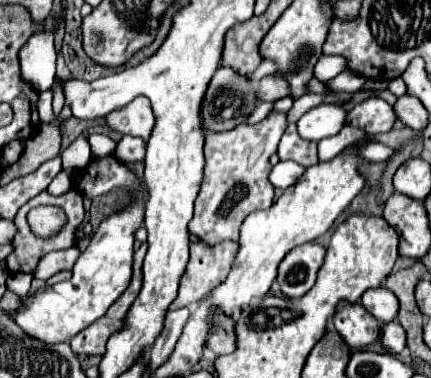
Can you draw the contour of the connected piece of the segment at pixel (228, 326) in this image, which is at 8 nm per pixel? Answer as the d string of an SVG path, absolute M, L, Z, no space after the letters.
M218 309L212 311L212 329L206 347L216 355L234 351L234 321L228 315L222 315Z

